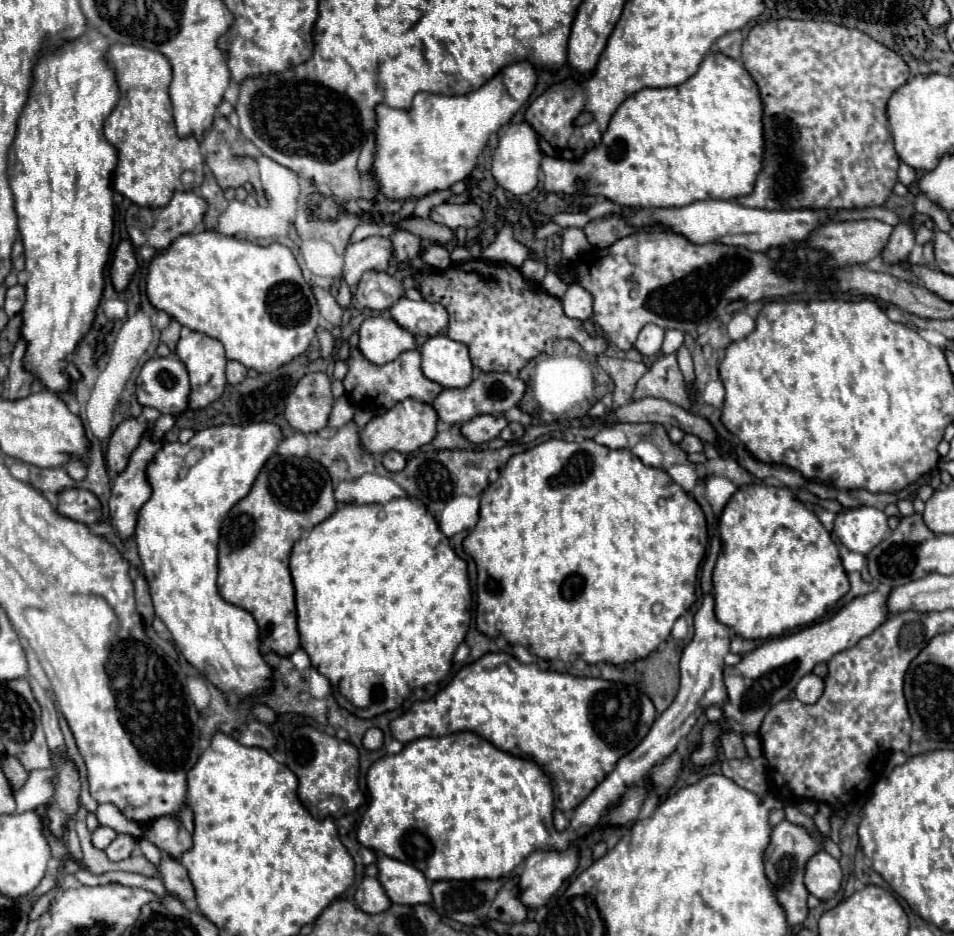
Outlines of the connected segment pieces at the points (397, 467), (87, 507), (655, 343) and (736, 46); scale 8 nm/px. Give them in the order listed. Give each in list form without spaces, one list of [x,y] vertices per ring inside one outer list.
[[[389,451],[383,455],[383,465],[387,471],[403,471],[405,465],[407,465],[407,457],[399,451]]]
[[[63,489],[59,493],[57,511],[73,521],[93,525],[101,517],[101,503],[87,489]]]
[[[653,323],[645,325],[639,331],[639,337],[635,341],[635,349],[641,355],[655,355],[655,353],[659,353],[661,343],[663,343],[663,333],[665,333],[665,329],[661,329],[661,327],[653,325]]]
[[[729,31],[727,35],[723,35],[721,39],[717,39],[715,49],[721,51],[723,55],[731,57],[731,59],[739,59],[741,57],[741,43],[743,43],[743,35],[741,31]]]

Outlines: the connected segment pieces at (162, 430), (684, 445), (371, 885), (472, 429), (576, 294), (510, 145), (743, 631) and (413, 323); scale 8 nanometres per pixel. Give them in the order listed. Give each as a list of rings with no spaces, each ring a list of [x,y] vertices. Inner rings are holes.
[[[161,415],[157,421],[155,421],[155,433],[153,433],[153,439],[159,441],[177,421],[177,415]]]
[[[687,434],[680,443],[680,447],[683,451],[701,451],[704,449],[704,443],[698,437]]]
[[[365,877],[357,887],[355,905],[365,913],[381,913],[391,905],[391,901],[375,877]]]
[[[479,415],[479,417],[473,417],[471,421],[461,423],[459,429],[461,429],[463,437],[469,439],[471,443],[485,443],[485,441],[491,441],[491,439],[499,437],[499,433],[505,425],[507,425],[505,417]]]
[[[573,283],[569,285],[563,301],[563,311],[567,317],[585,321],[591,317],[593,313],[593,305],[591,305],[591,293],[587,293],[587,289],[583,289],[581,285]]]
[[[511,123],[499,137],[499,145],[491,161],[491,173],[503,189],[511,191],[513,195],[525,195],[537,187],[539,161],[541,161],[541,151],[539,151],[537,133],[533,131],[533,127],[529,123]]]
[[[787,487],[737,489],[721,513],[719,533],[721,553],[713,569],[715,615],[745,639],[773,639],[821,621],[849,591],[831,533]]]
[[[401,297],[395,305],[391,305],[389,317],[413,335],[431,337],[447,327],[447,311],[443,305],[413,301],[407,297]]]

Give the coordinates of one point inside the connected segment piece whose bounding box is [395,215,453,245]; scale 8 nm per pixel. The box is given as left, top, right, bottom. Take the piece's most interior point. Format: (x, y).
(425, 228)

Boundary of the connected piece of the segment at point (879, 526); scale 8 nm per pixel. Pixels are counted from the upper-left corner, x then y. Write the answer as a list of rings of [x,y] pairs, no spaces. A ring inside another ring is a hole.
[[[855,507],[837,513],[833,533],[851,551],[867,555],[887,535],[887,515],[875,507]]]

